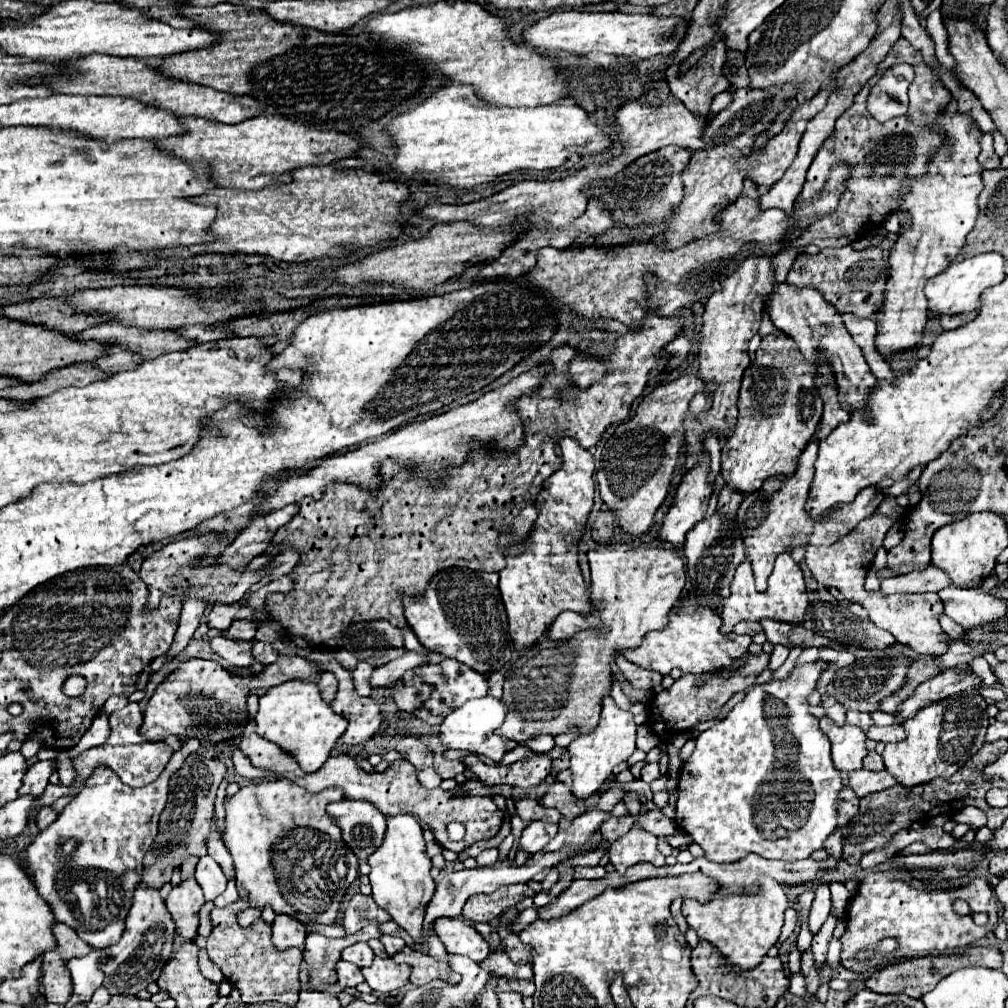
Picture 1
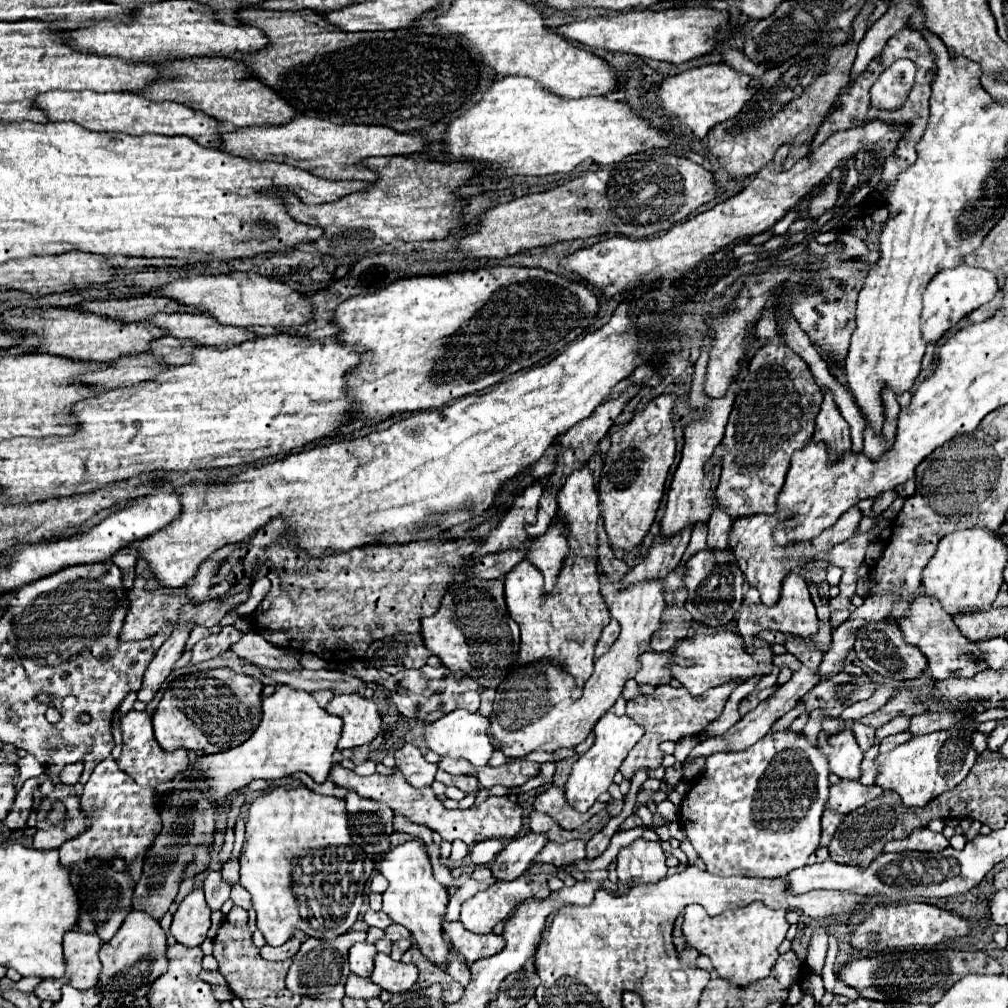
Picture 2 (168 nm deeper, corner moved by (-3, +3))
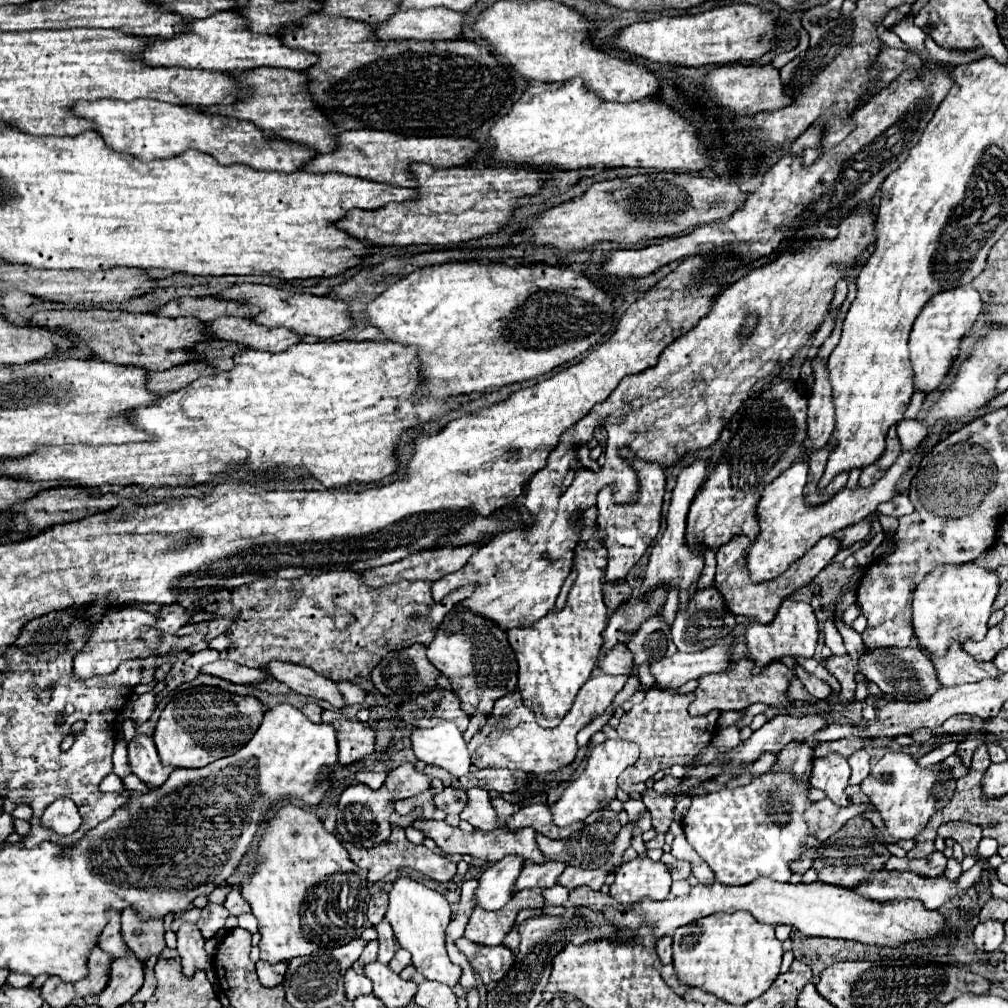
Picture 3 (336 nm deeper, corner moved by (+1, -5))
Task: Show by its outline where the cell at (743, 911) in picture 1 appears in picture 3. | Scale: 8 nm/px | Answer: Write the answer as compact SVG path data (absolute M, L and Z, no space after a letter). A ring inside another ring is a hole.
M736 911L736 913L714 913L708 917L702 917L686 927L680 927L674 933L674 967L678 973L678 979L690 987L702 987L708 993L714 993L716 997L734 1003L744 1005L756 997L760 997L772 981L780 973L782 963L782 941L776 939L774 927L756 921L748 911Z

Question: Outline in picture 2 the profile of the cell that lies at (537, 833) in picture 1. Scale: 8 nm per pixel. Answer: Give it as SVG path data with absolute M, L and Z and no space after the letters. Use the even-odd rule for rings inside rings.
M526 833L522 837L512 839L494 859L492 877L496 881L514 881L518 879L532 863L532 859L546 845L546 837L542 833Z

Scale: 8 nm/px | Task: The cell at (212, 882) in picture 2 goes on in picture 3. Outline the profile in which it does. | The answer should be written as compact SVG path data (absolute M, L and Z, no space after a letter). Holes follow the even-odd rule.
M208 903L204 909L202 909L202 917L198 919L198 927L202 931L202 935L206 939L214 937L222 927L224 927L224 921L228 917L228 909L224 909L222 905L216 905L216 903Z

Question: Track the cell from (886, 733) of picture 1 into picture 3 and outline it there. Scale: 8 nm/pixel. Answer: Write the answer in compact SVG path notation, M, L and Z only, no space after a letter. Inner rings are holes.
M958 715L958 717L952 717L948 721L944 721L942 729L946 731L944 737L950 737L954 733L962 733L962 731L978 731L984 727L984 721L978 719L978 717L970 717L970 715Z

